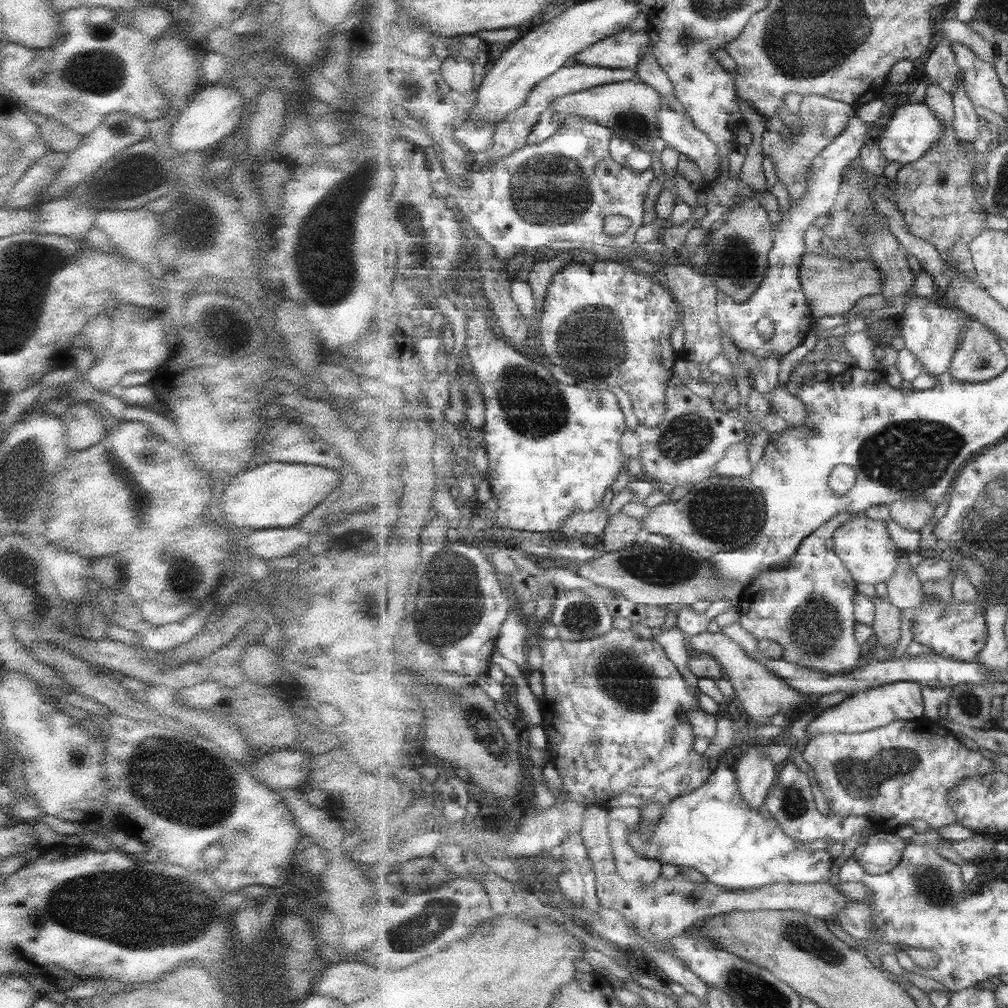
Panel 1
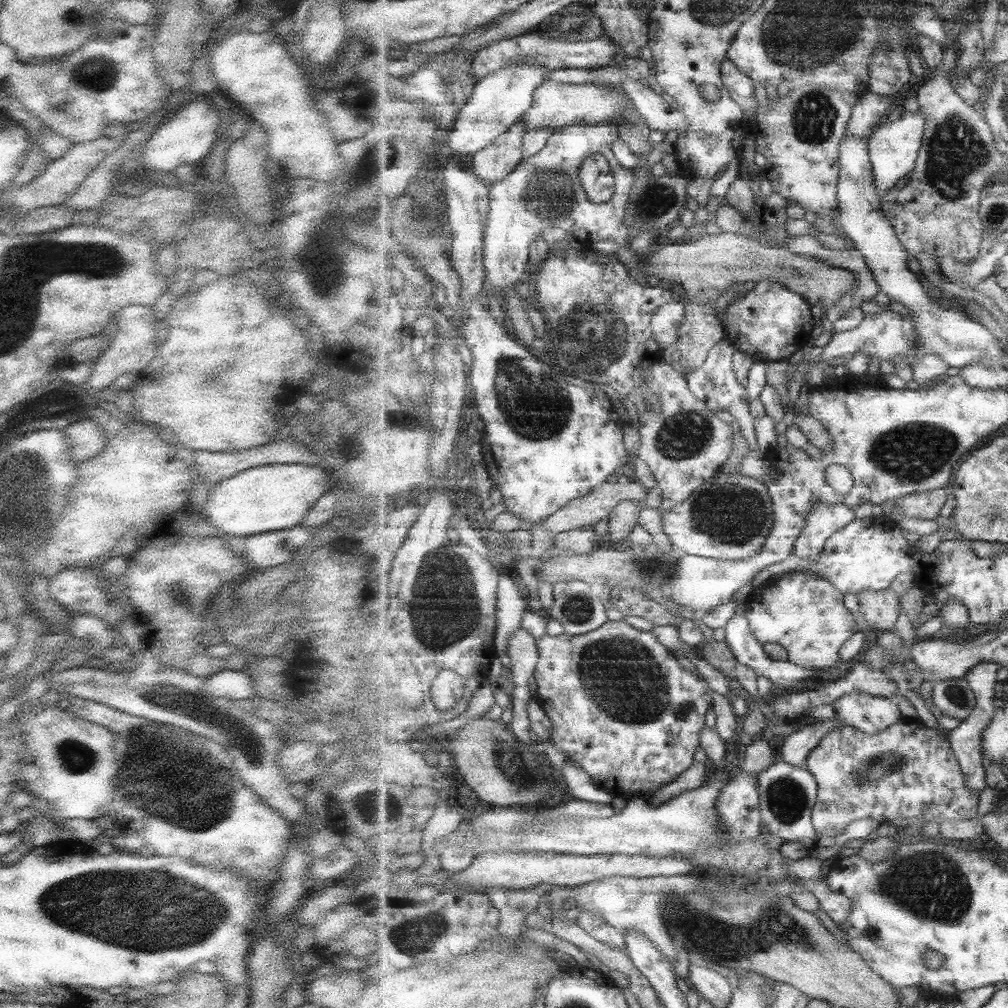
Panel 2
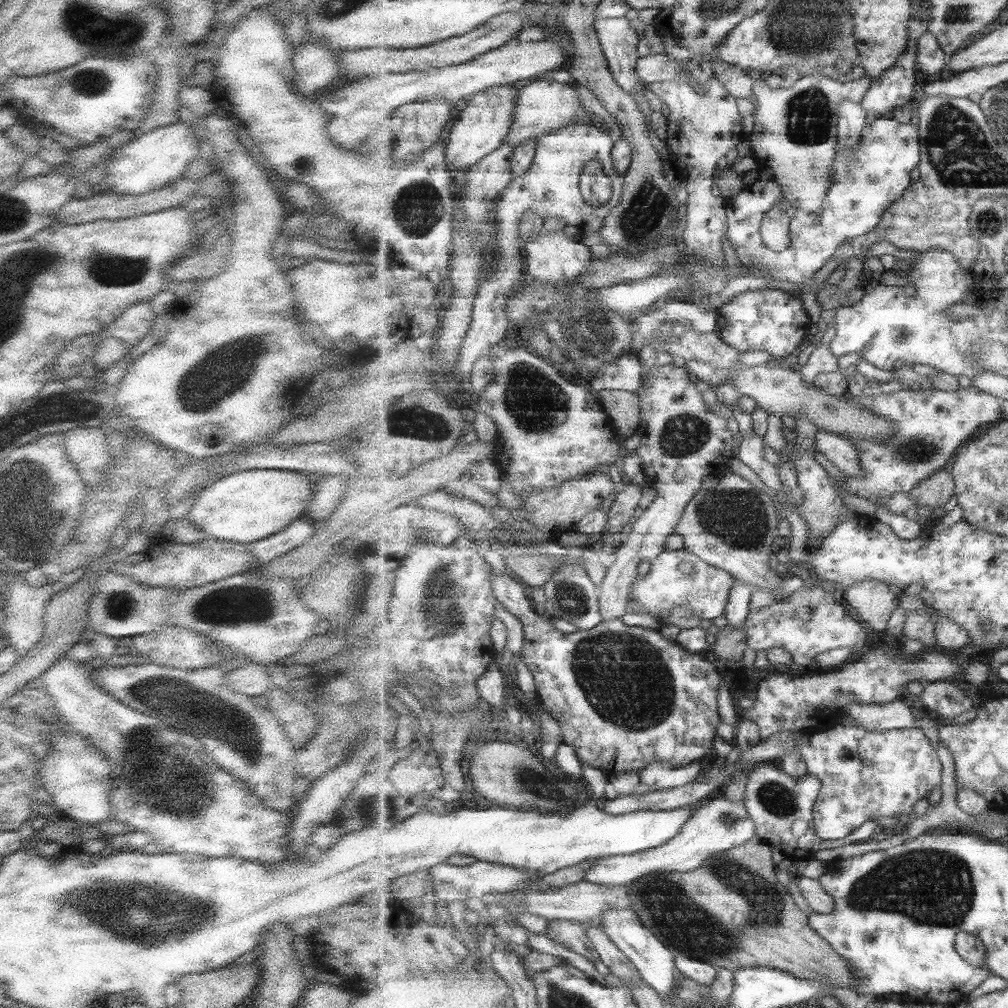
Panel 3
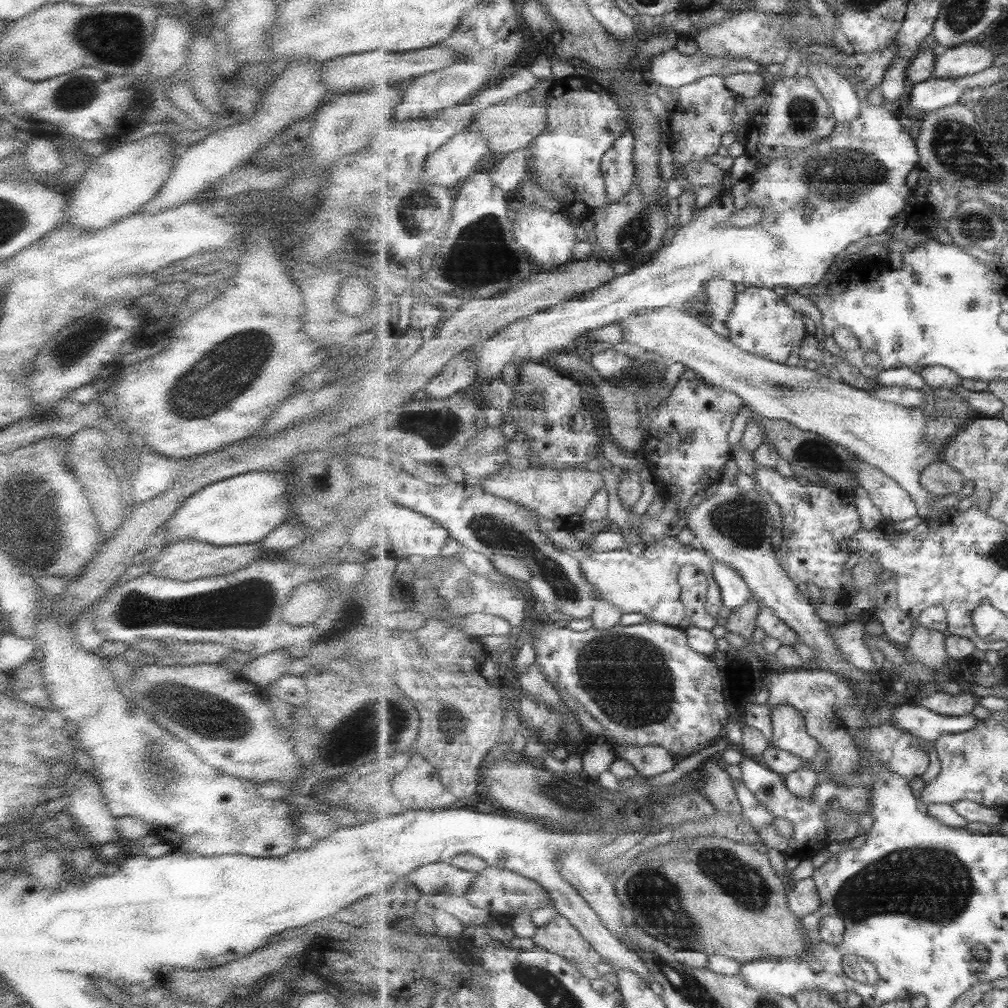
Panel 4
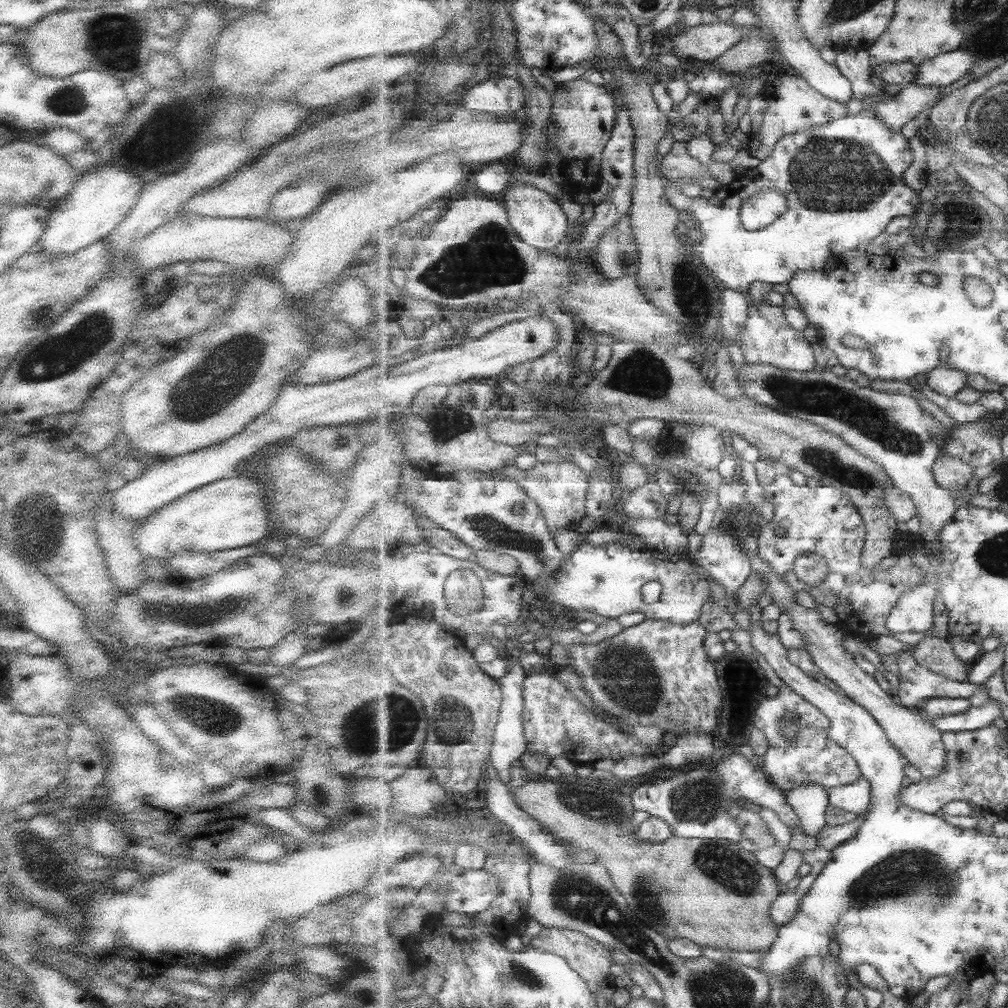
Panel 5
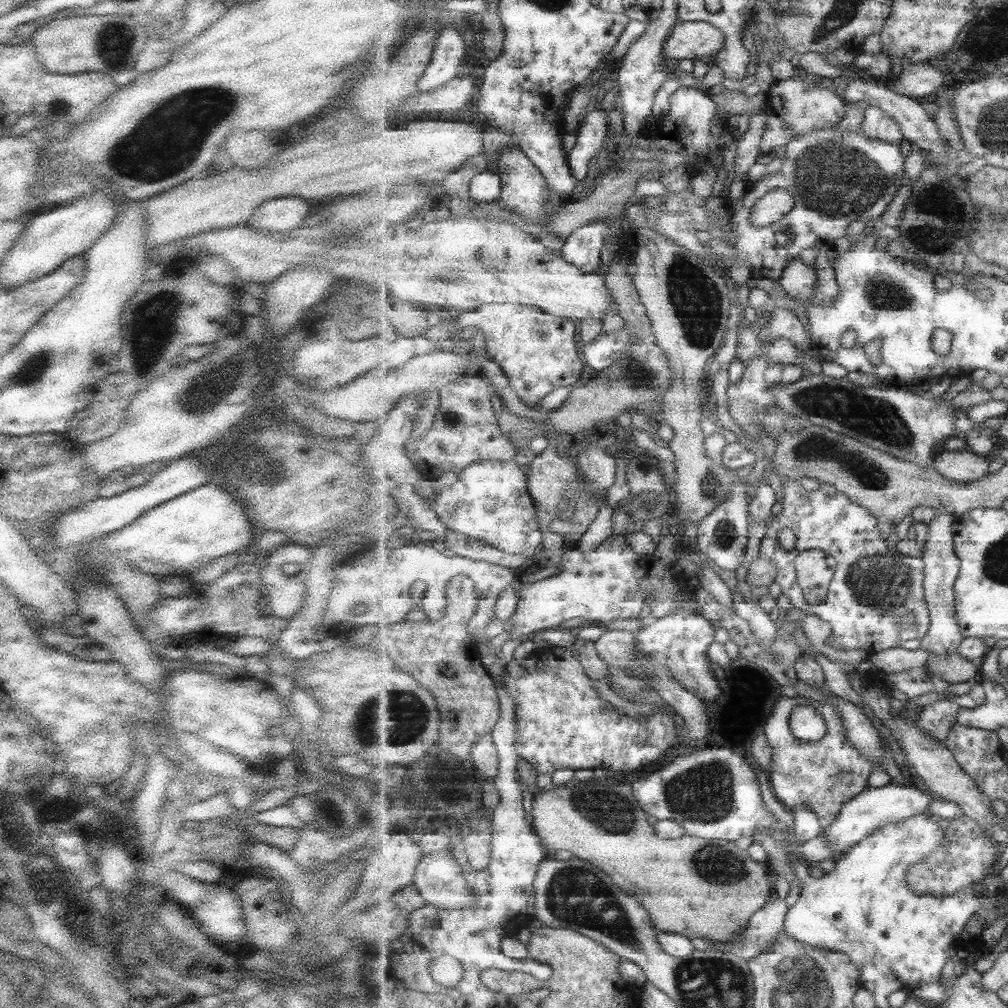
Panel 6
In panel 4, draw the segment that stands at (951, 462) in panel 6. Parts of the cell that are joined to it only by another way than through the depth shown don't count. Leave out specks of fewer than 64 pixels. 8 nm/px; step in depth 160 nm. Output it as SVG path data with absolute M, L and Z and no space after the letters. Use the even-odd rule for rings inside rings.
M939 459L923 470L921 482L923 489L940 499L942 496L961 492L965 486L965 477L955 468Z

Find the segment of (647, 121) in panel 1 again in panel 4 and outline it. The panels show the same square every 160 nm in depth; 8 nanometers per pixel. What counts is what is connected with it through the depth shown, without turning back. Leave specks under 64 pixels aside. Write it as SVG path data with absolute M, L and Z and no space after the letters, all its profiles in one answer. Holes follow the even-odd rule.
M527 93L515 95L509 100L501 101L499 104L482 108L475 114L474 122L469 126L472 131L477 131L490 142L490 152L496 156L506 155L519 149L527 149L535 138L546 131L548 125L548 100L537 100Z

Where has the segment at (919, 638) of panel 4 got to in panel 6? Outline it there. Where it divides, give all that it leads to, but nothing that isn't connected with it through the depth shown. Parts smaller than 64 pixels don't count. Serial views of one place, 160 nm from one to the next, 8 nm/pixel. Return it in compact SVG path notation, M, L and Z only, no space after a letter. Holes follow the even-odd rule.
M958 651L944 655L930 653L926 667L935 676L946 680L950 684L980 681L980 667L972 660L961 656Z

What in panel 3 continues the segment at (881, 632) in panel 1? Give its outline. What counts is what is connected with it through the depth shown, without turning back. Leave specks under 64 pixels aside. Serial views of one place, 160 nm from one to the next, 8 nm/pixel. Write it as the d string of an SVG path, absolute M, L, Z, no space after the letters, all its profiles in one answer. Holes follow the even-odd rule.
M878 580L857 582L841 597L854 615L877 632L889 630L889 620L899 610L899 594Z

